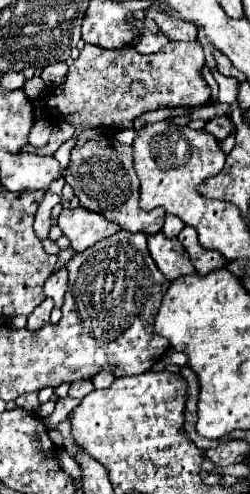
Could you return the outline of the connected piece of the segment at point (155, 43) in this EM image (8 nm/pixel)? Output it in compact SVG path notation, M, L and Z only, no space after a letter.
M146 18L142 34L140 34L140 42L134 48L144 54L155 53L156 50L162 50L166 46L166 42L168 42L168 38L160 32L160 28L150 18Z

